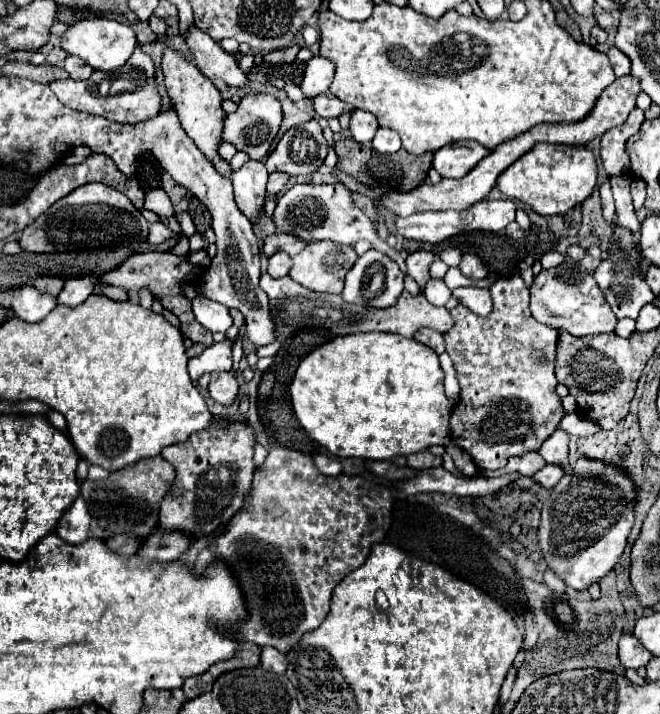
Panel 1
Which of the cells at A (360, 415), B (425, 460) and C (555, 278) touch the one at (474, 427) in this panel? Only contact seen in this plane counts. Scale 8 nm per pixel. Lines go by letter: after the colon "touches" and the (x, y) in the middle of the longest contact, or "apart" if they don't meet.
A: touches (449, 423)
B: apart
C: touches (534, 317)

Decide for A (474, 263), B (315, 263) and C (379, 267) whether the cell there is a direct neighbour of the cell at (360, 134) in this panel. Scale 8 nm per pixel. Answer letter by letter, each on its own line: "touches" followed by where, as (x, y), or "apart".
A: apart
B: apart
C: apart

